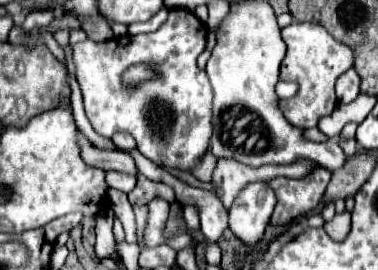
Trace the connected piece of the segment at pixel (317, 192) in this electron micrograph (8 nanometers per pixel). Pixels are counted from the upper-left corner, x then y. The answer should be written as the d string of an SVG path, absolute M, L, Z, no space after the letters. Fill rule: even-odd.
M318 167L308 175L308 181L297 181L278 177L268 181L268 185L276 191L278 203L272 215L272 223L290 223L298 215L304 215L322 201L326 187L330 183L330 171Z

